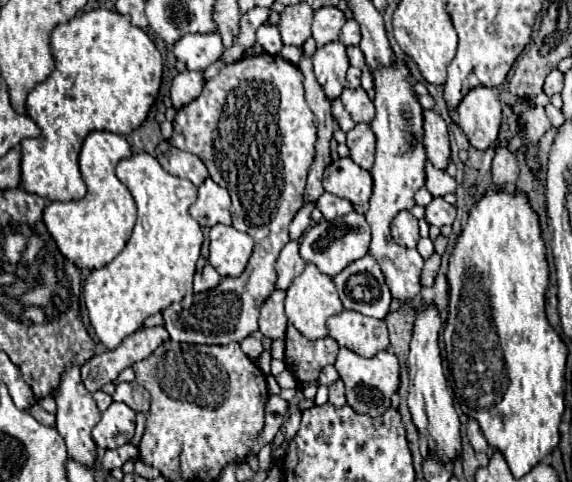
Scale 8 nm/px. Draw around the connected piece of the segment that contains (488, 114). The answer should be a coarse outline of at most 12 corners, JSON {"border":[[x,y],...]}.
{"border":[[476,87],[458,105],[458,125],[488,149],[502,125],[494,89]]}

